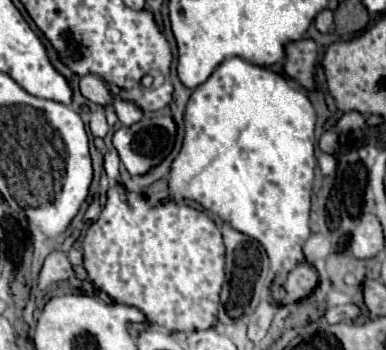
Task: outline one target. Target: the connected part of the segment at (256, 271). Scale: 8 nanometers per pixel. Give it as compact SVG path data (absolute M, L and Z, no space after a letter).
M223 225L221 229L223 233L223 243L227 247L227 263L225 263L225 291L227 299L223 297L223 311L225 311L225 321L227 319L237 319L245 313L245 309L251 305L253 301L253 293L255 293L255 285L257 285L257 293L261 299L261 269L263 269L263 247L259 241L239 233L237 229L231 229L231 225Z

